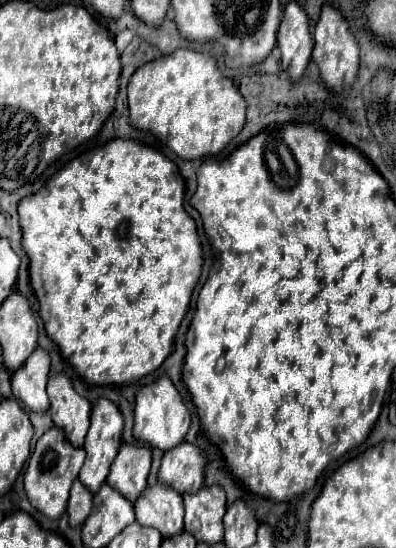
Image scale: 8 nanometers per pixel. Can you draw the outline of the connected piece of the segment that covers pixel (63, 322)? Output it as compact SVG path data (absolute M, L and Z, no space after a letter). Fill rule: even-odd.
M115 137L105 145L69 161L35 195L29 195L25 197L25 201L21 201L19 213L21 213L21 229L25 233L23 247L27 249L27 255L33 265L31 285L41 305L39 313L45 323L45 331L59 345L61 355L69 359L75 371L89 385L125 385L137 381L143 375L153 373L171 353L175 333L189 307L191 293L199 281L203 267L203 247L193 217L189 217L187 211L183 209L183 195L185 195L185 181L179 175L179 169L173 161L169 161L163 153L159 153L149 145Z

